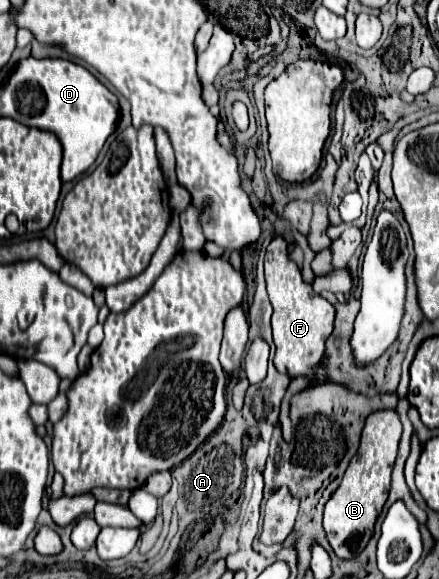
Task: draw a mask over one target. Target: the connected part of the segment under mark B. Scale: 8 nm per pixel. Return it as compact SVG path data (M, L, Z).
M390 409L376 411L366 419L360 449L350 461L340 487L332 493L324 509L326 537L340 559L356 557L372 537L374 523L388 499L390 473L398 455L400 435L402 435L402 423L396 411Z

